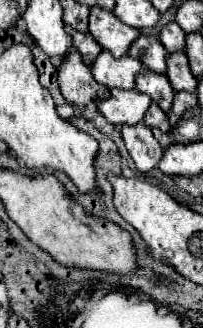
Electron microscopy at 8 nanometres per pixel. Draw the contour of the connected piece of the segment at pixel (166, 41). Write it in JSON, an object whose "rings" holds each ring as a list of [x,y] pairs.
{"rings":[[[169,22],[161,30],[161,44],[167,48],[167,52],[183,52],[185,50],[185,30],[177,22]]]}

